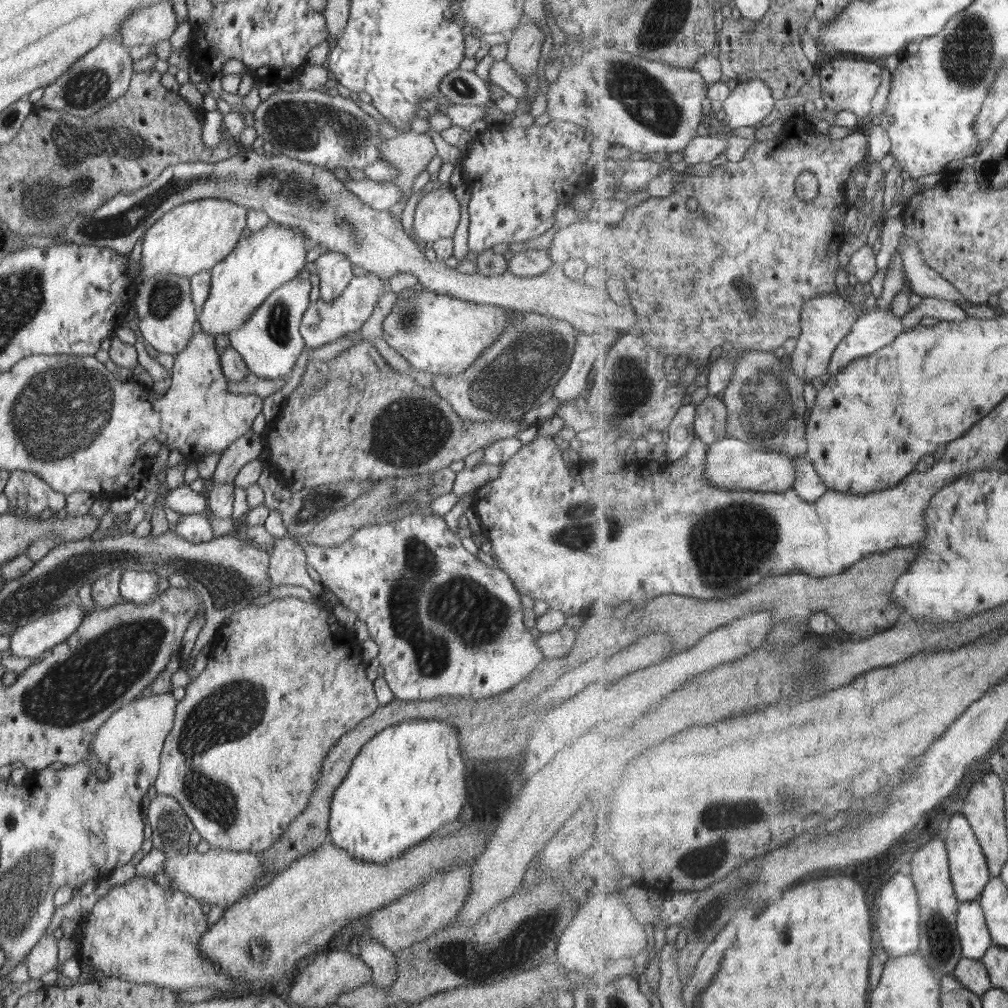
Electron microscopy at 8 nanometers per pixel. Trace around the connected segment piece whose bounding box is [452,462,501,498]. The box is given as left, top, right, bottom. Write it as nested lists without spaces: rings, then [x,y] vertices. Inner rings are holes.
[[[479,462],[474,467],[466,468],[457,472],[452,493],[456,493],[460,498],[464,494],[474,493],[490,479],[498,478],[501,471],[501,464],[488,464]]]

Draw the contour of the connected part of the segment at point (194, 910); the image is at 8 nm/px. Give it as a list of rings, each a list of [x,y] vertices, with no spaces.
[[[135,875],[124,884],[115,885],[94,904],[86,920],[84,940],[82,940],[82,960],[95,966],[107,977],[122,978],[136,984],[153,984],[169,987],[174,991],[196,989],[206,986],[214,992],[234,988],[235,980],[223,974],[223,970],[199,954],[197,944],[201,934],[207,929],[207,919],[202,914],[202,902],[192,899],[178,890],[160,887],[150,877]]]

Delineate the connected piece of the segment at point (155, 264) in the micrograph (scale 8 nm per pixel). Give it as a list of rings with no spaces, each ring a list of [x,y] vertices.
[[[204,198],[192,203],[180,204],[163,214],[144,234],[142,242],[142,272],[140,280],[148,280],[156,275],[174,274],[190,280],[194,275],[211,269],[220,261],[226,259],[240,241],[242,231],[247,228],[249,209],[231,200]]]

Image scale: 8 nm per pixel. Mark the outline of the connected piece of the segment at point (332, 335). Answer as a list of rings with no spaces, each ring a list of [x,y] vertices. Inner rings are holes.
[[[364,273],[362,276],[353,277],[338,299],[326,303],[319,298],[310,303],[299,328],[305,344],[311,348],[321,347],[343,338],[348,332],[359,333],[360,327],[372,315],[378,298],[382,297],[386,290],[389,290],[389,286],[385,288],[385,283],[376,274]]]

